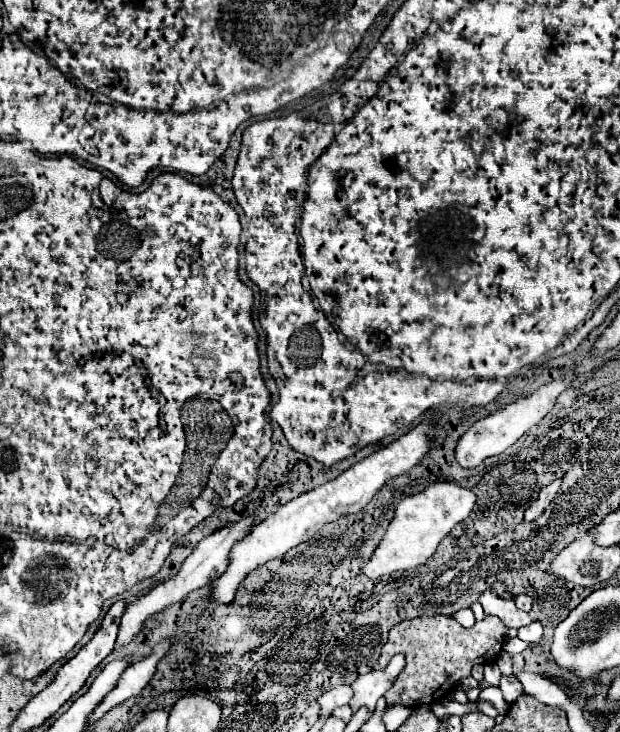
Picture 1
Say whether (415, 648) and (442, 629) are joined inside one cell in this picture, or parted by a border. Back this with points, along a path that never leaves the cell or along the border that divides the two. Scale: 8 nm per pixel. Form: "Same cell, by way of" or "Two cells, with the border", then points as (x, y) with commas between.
Same cell, by way of (429, 641)

